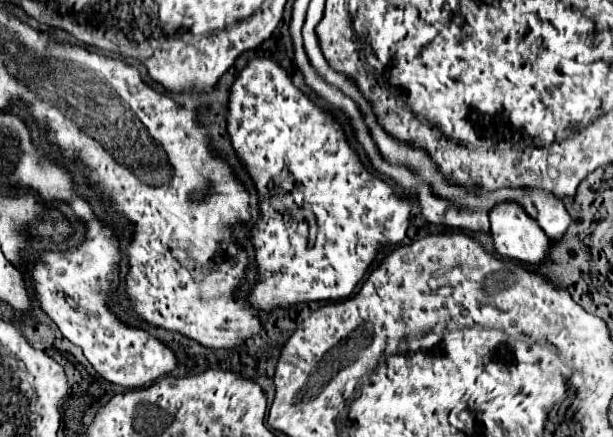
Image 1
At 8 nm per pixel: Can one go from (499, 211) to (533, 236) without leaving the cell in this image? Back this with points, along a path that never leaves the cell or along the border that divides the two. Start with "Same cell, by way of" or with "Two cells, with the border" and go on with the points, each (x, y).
Same cell, by way of (519, 224)

